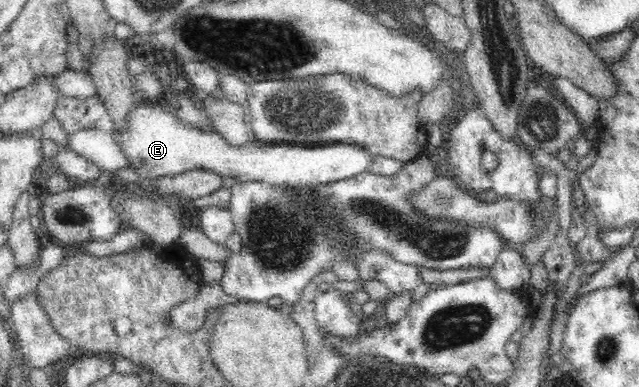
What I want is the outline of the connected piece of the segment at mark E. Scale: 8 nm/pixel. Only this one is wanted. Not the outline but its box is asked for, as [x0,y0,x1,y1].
[114,104,374,187]

